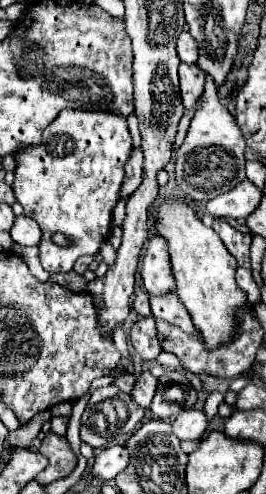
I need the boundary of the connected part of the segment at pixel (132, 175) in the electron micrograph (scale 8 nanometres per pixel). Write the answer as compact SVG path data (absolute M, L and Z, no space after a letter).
M134 149L128 163L126 163L126 179L122 183L120 199L128 199L142 183L142 153L140 149Z

